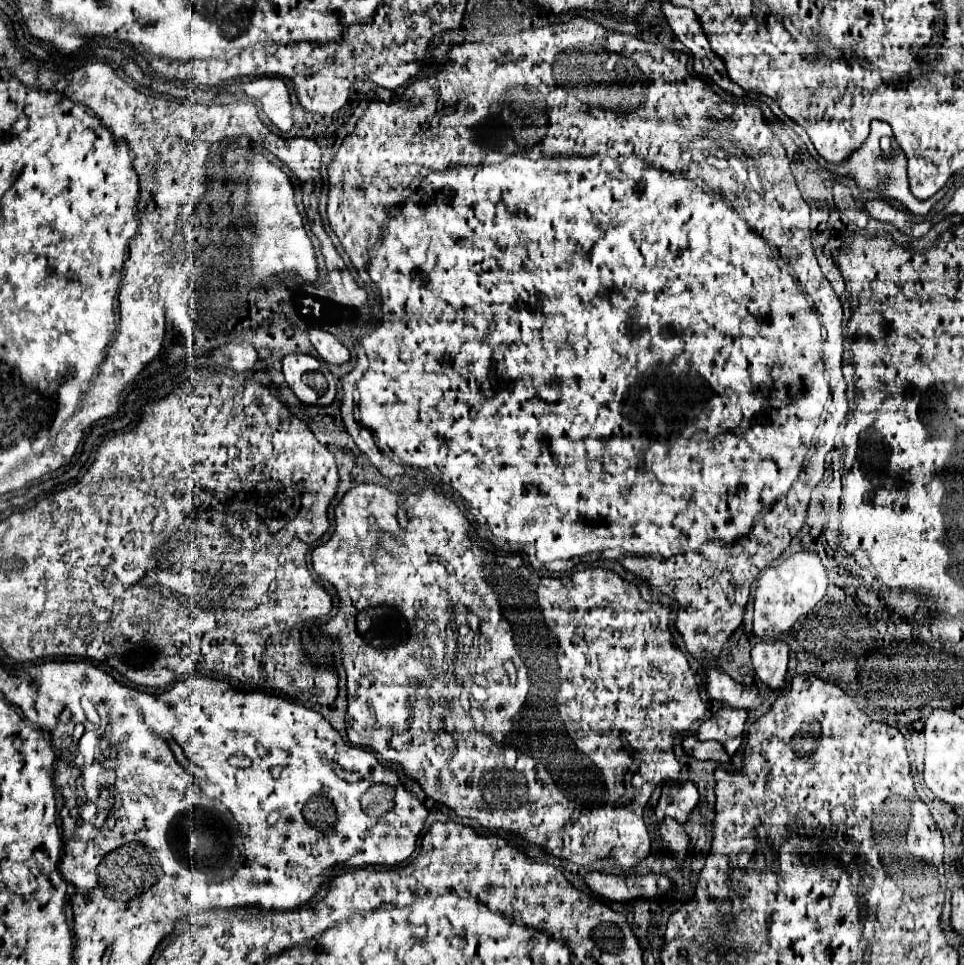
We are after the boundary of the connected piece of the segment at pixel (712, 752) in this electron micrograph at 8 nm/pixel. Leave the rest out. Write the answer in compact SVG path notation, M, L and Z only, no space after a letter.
M696 735L684 739L684 751L700 761L714 761L714 763L728 763L730 757L716 741L700 741Z

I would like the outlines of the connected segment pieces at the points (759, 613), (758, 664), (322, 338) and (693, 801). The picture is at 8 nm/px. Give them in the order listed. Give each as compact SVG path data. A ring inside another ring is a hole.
M812 551L794 553L786 561L762 571L754 599L754 633L764 639L776 639L790 631L794 623L806 615L826 593L826 571L822 561Z
M782 641L758 643L752 649L752 665L762 683L770 689L786 687L786 665L788 665L788 645Z
M310 329L310 341L318 355L332 365L344 365L350 361L350 351L328 331L322 329Z
M668 783L662 787L662 797L656 807L656 817L674 817L678 823L686 823L698 805L698 791L694 783Z

